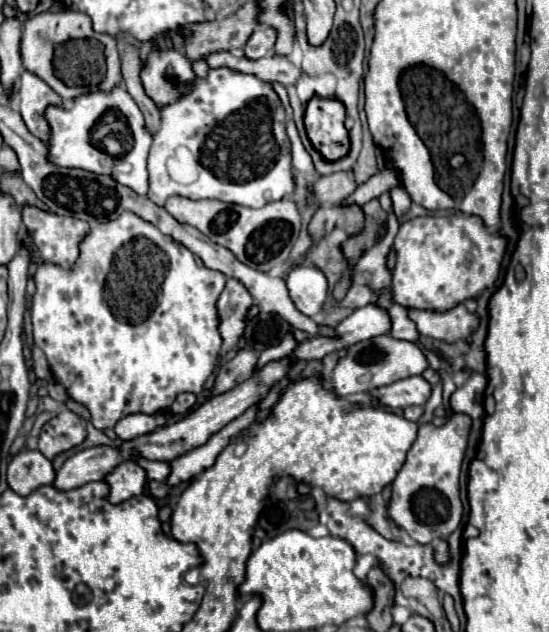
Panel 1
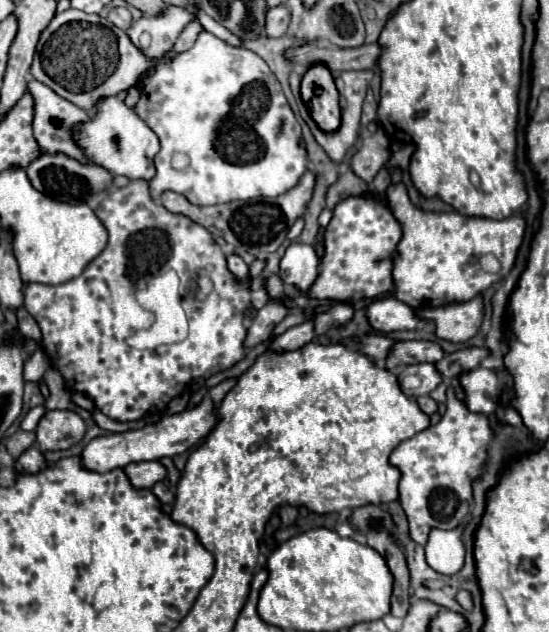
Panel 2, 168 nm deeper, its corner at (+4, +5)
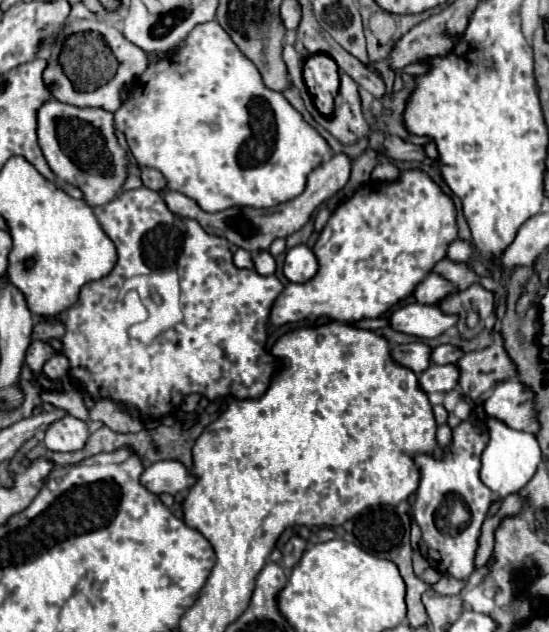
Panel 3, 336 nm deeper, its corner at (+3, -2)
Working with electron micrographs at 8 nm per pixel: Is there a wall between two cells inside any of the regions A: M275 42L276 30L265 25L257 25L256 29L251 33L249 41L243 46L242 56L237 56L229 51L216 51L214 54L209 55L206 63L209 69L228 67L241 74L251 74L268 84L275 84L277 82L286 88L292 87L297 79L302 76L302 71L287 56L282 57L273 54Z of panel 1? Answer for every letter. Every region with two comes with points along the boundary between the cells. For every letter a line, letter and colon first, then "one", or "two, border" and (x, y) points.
A: two, border (243, 54), (249, 59), (272, 54)

